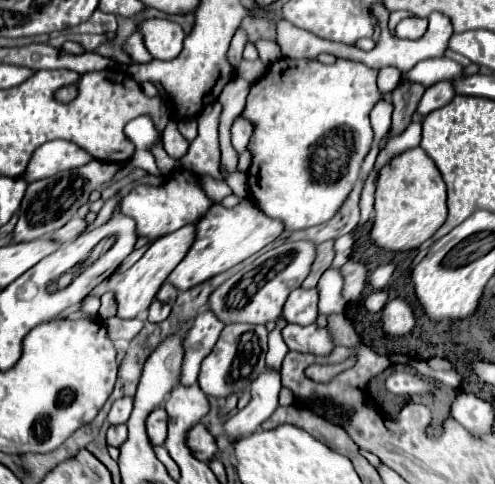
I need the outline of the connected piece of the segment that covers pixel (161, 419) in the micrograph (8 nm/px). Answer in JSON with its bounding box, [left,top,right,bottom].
[146,408,166,446]

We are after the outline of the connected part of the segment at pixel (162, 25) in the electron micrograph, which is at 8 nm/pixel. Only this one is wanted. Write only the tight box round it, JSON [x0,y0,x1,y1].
[136,18,186,60]

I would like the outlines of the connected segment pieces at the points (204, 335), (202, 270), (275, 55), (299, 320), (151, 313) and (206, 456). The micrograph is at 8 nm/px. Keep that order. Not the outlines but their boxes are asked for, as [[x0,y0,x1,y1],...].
[[180,310,224,386],[168,200,284,290],[254,40,282,66],[282,288,318,324],[148,300,170,322],[186,424,218,460]]

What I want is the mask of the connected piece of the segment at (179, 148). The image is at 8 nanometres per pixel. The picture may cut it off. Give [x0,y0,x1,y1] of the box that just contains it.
[164,122,190,160]

